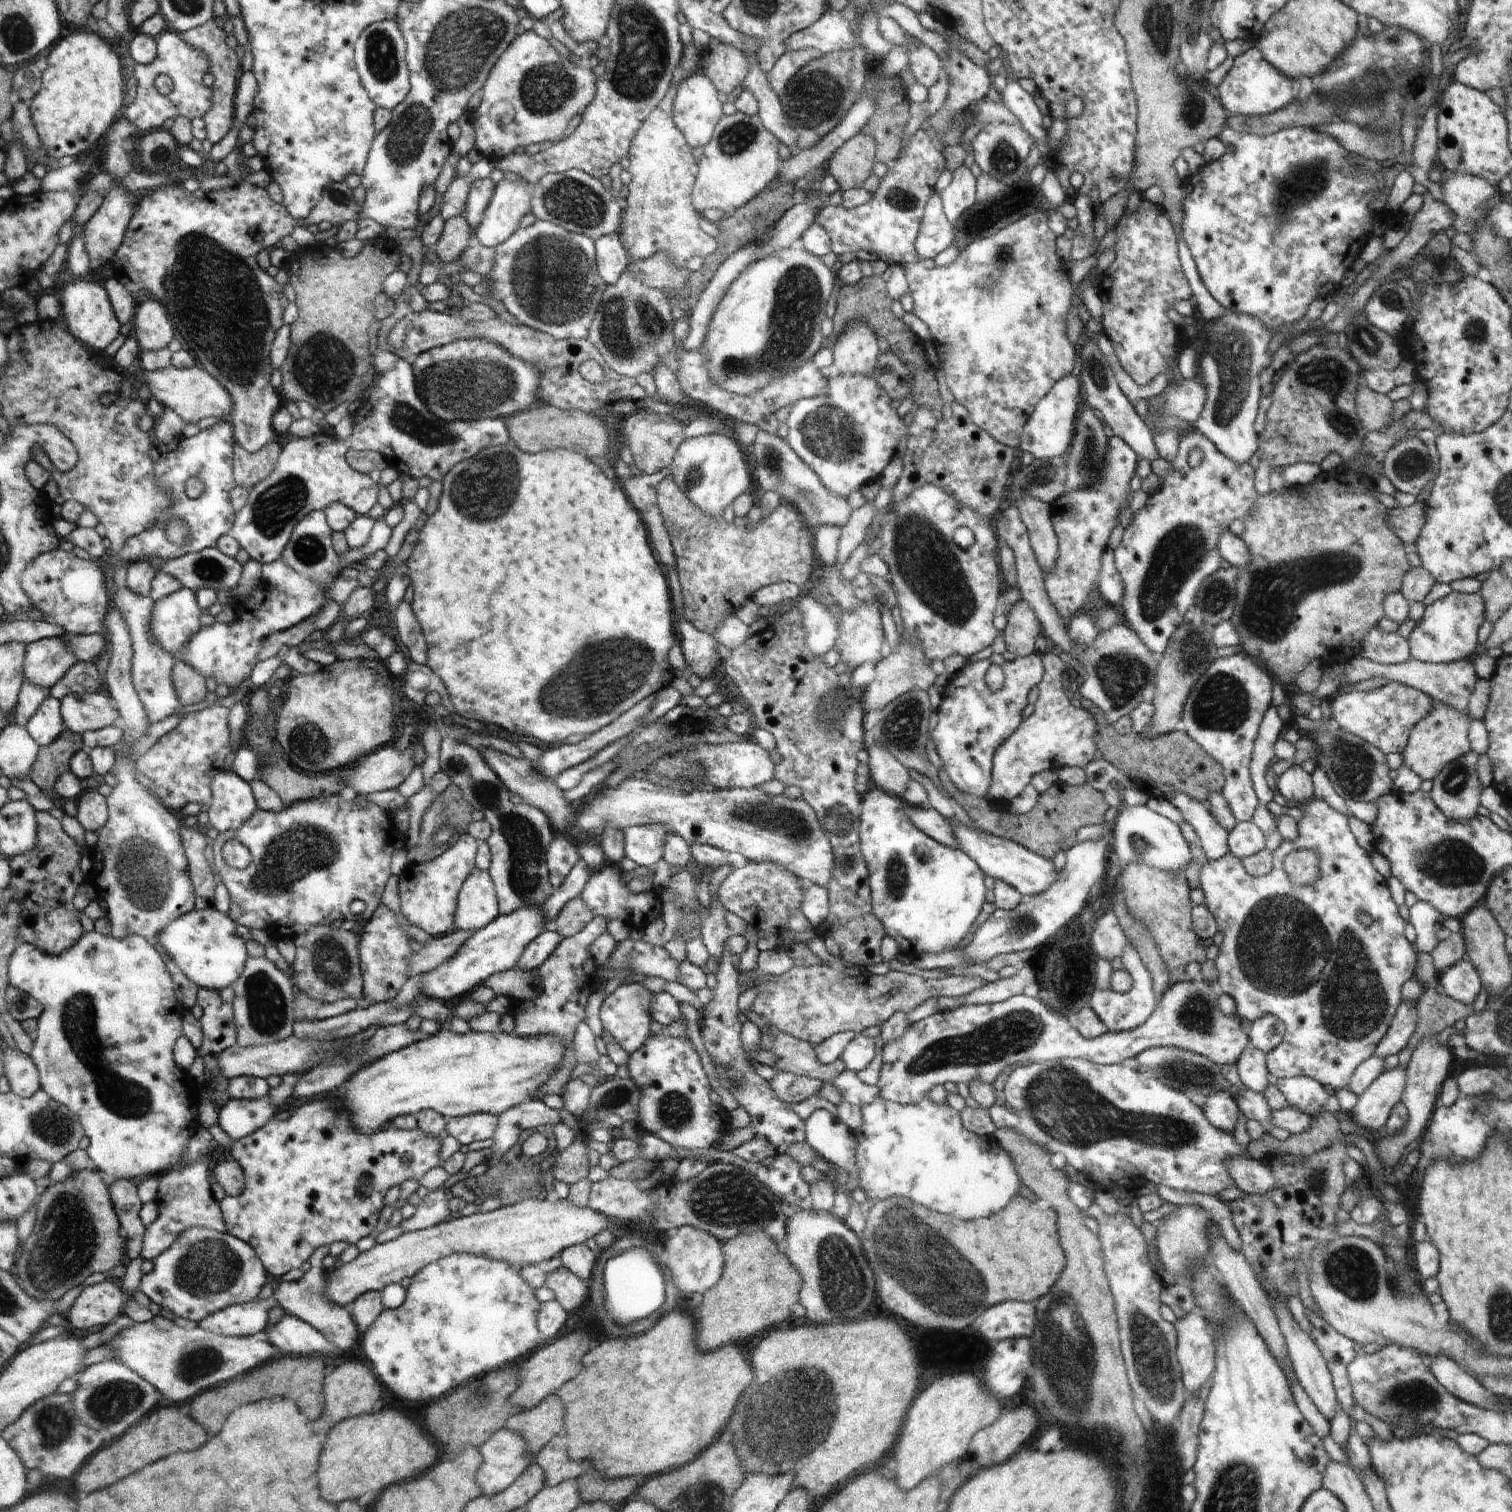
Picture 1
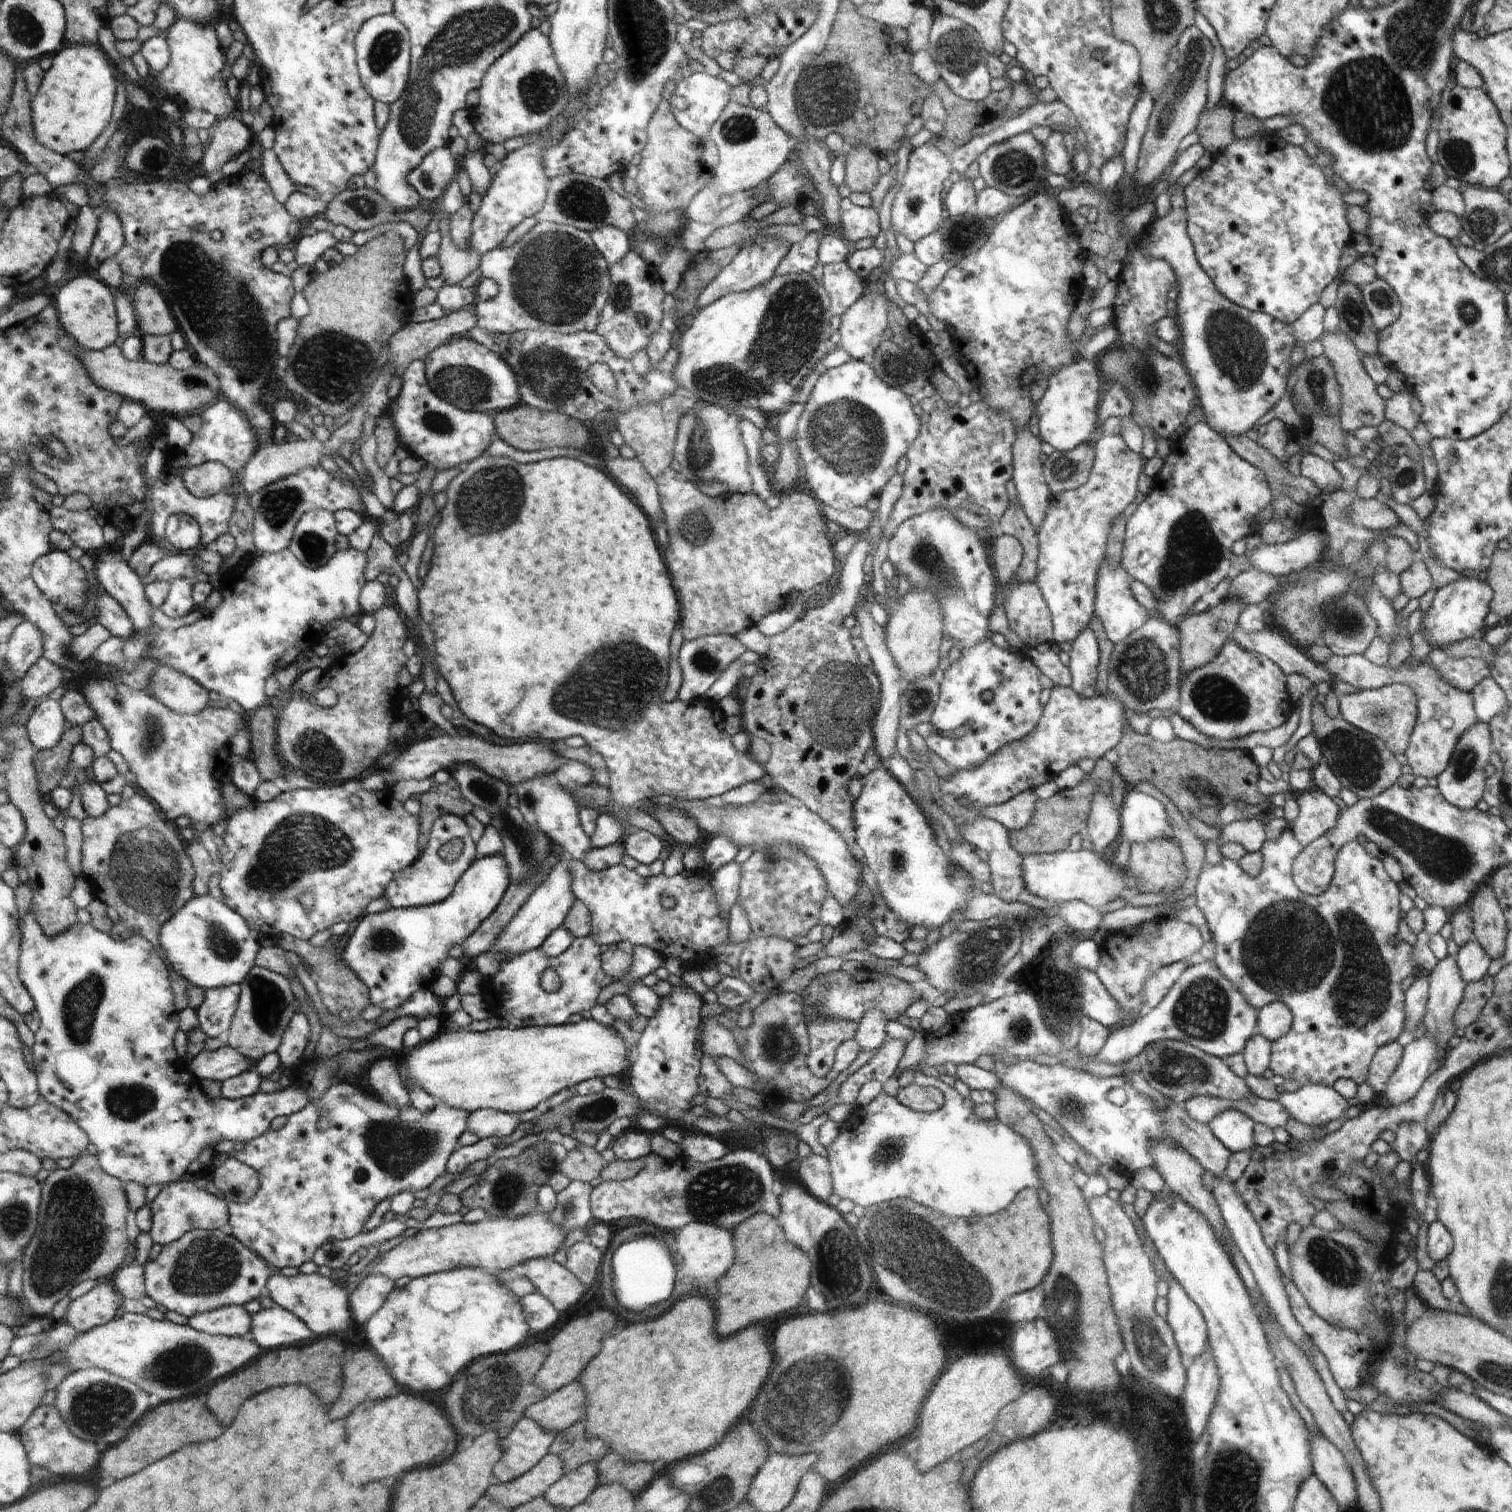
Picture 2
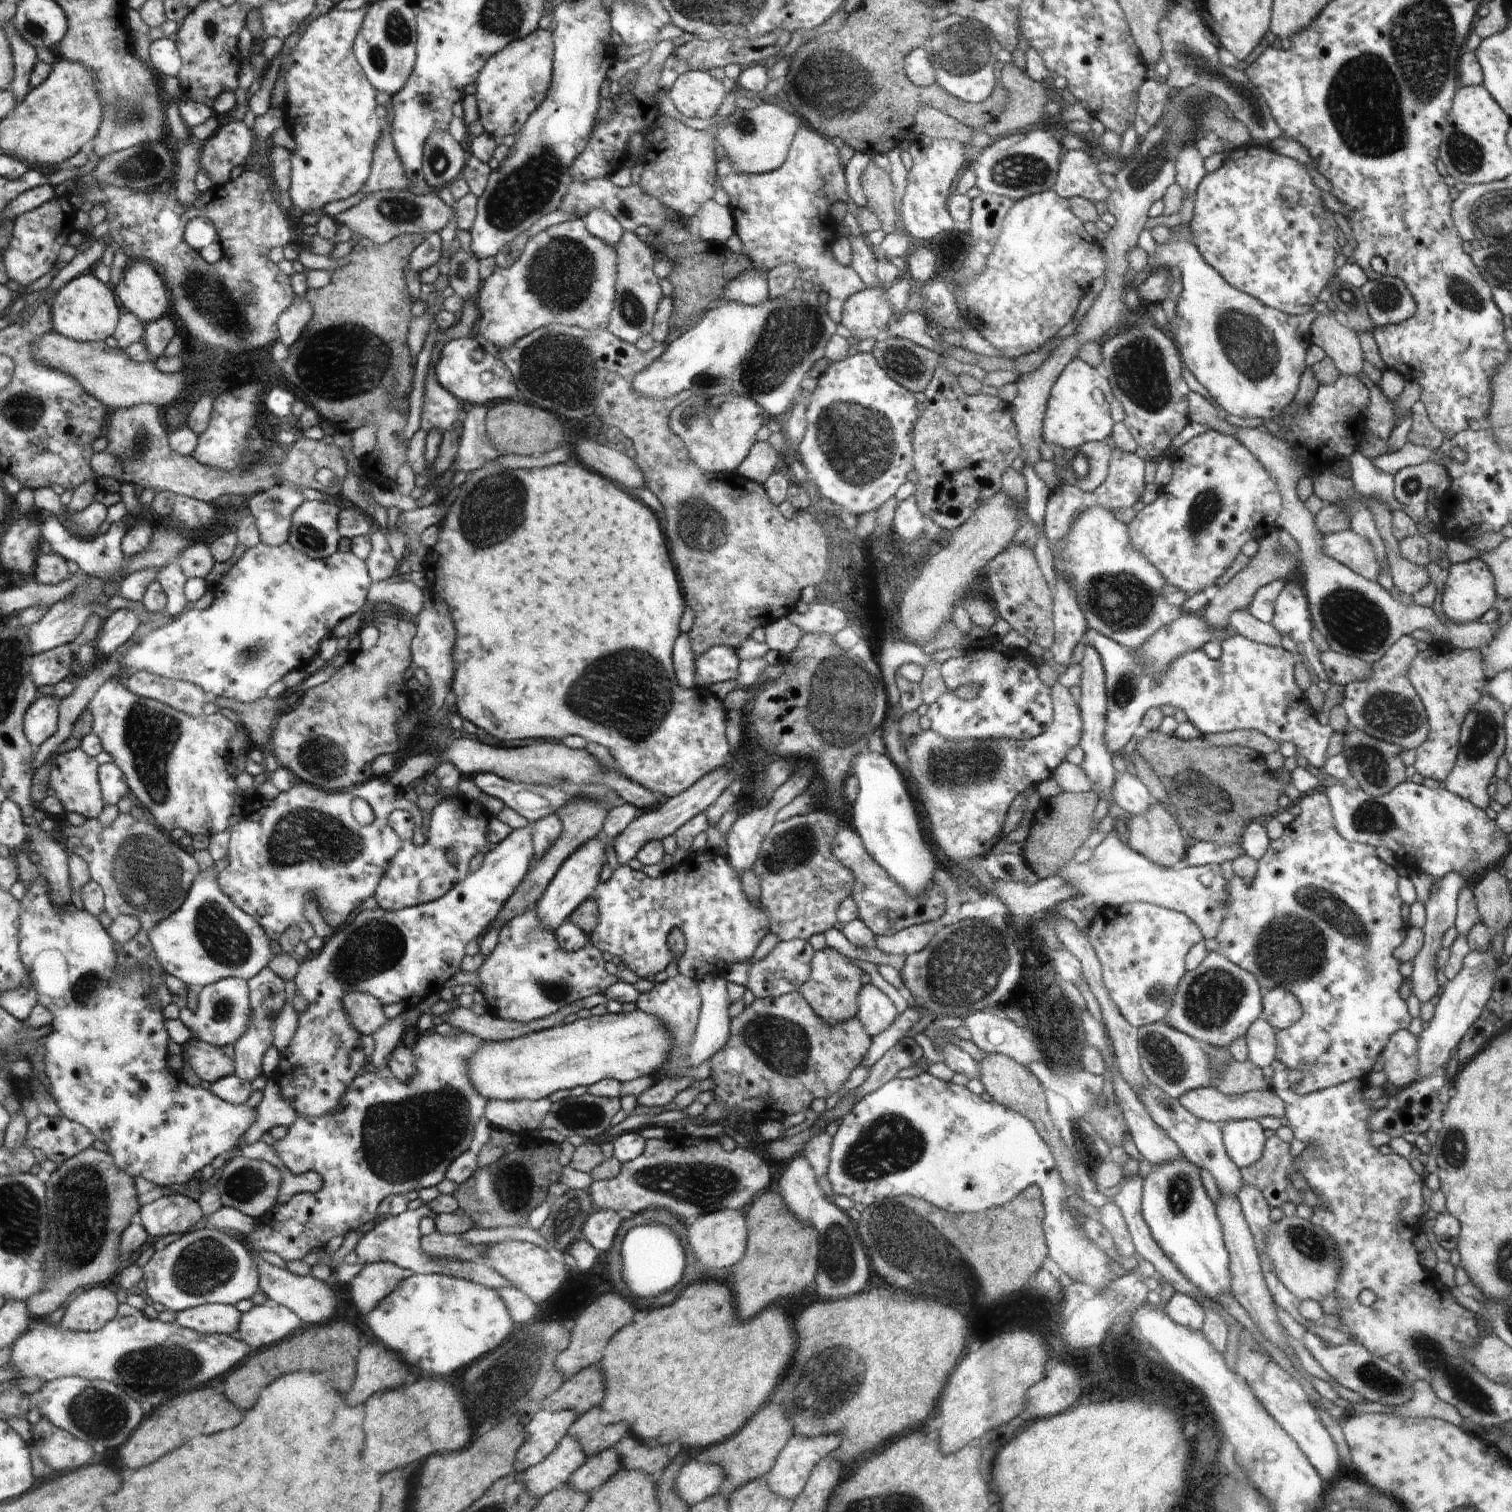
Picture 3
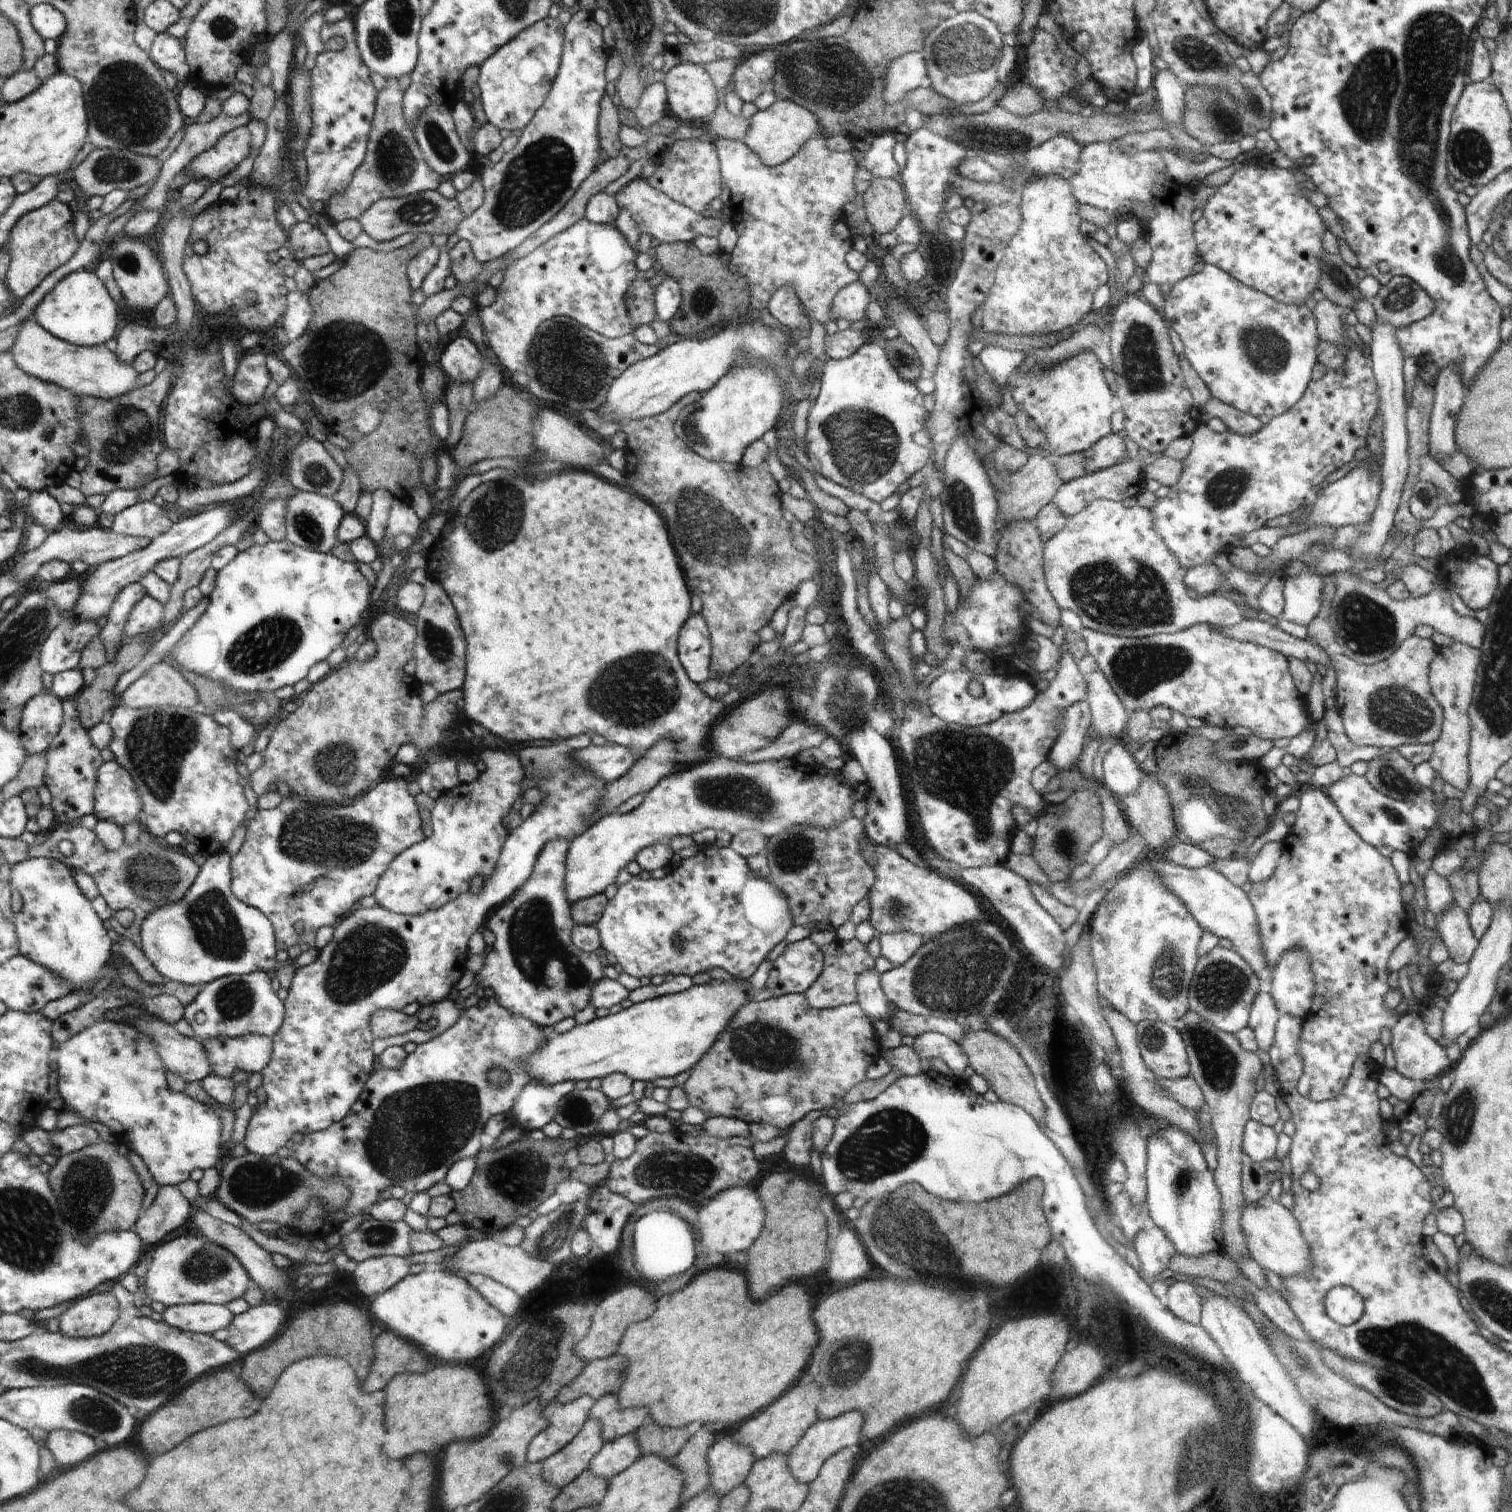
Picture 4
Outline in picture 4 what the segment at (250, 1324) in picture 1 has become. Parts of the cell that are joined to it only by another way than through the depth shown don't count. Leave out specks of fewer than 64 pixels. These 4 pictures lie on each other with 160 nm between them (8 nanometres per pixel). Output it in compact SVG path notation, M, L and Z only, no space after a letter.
M214 1303L172 1305L163 1312L163 1321L171 1327L205 1335L212 1335L216 1330L230 1325L233 1318L226 1305Z

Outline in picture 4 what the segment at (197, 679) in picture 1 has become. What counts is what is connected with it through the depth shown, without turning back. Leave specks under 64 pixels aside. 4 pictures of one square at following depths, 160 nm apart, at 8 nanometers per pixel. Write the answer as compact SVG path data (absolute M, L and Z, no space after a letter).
M164 661L151 666L122 694L119 700L132 708L182 707L192 710L198 702L187 678Z

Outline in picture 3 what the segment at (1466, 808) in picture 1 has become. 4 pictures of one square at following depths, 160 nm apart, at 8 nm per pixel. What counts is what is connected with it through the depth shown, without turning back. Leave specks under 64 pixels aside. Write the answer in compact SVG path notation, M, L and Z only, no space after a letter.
M1486 687L1478 702L1470 708L1466 714L1462 729L1460 730L1460 739L1458 744L1458 756L1456 756L1456 766L1452 768L1450 776L1444 780L1446 789L1455 796L1468 800L1477 808L1485 810L1492 800L1491 780L1495 776L1498 765L1498 758L1504 753L1504 714L1506 709L1496 698L1488 694Z

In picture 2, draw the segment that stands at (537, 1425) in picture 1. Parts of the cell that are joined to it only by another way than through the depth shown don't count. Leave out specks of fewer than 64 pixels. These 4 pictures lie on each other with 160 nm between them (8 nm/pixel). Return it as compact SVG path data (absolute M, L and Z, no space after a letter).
M579 1380L547 1393L542 1400L528 1406L524 1416L539 1422L544 1430L558 1431L586 1418L586 1392Z

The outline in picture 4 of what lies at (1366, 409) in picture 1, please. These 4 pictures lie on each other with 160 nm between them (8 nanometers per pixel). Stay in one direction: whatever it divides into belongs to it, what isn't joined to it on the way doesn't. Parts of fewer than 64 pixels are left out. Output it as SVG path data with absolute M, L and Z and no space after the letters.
M1327 299L1320 300L1317 303L1312 312L1319 341L1341 345L1346 352L1348 349L1343 346L1346 329L1342 318L1340 318L1342 309Z

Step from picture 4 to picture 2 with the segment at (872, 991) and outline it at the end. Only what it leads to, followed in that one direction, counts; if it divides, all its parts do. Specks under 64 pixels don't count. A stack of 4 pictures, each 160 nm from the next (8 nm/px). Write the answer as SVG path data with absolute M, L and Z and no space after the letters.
M878 1007L867 1010L859 1020L855 1038L861 1046L861 1051L870 1051L879 1048L888 1039L886 1024L889 1018Z

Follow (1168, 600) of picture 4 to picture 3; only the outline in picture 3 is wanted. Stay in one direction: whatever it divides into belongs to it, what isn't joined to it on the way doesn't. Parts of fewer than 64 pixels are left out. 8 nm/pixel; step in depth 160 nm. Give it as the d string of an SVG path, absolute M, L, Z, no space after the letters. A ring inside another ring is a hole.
M1092 506L1084 510L1068 534L1049 548L1054 571L1064 576L1068 586L1078 594L1076 600L1087 626L1108 640L1135 649L1146 642L1154 630L1184 615L1180 606L1173 606L1160 596L1166 585L1164 576L1132 548L1128 526L1108 508ZM1247 608L1236 610L1230 614L1229 627L1234 629L1236 635L1248 638L1252 642L1272 648L1282 648L1281 634L1271 624L1253 618Z

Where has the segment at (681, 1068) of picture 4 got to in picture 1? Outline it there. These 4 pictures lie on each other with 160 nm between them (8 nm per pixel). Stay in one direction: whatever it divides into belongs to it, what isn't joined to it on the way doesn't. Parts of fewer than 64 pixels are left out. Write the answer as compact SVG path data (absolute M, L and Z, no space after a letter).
M444 1026L434 1036L421 1036L412 1044L364 1065L344 1084L342 1091L346 1099L342 1099L345 1101L341 1101L341 1104L346 1116L351 1118L353 1125L361 1133L375 1132L396 1117L410 1113L414 1115L424 1109L440 1113L446 1123L451 1118L478 1113L500 1116L510 1108L520 1106L522 1102L536 1099L541 1086L561 1066L564 1055L565 1044L552 1035L523 1037L501 1030L491 1033L457 1033Z

